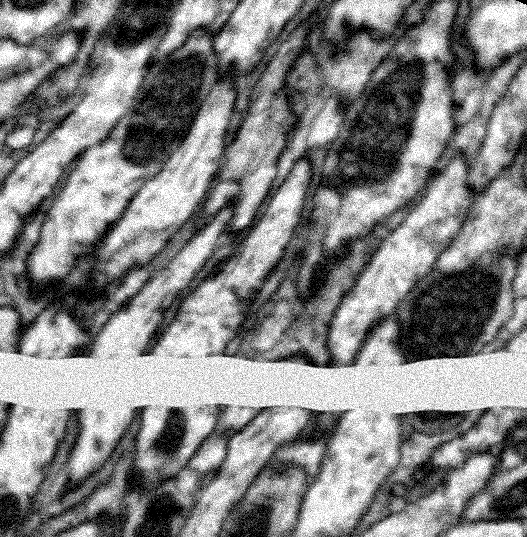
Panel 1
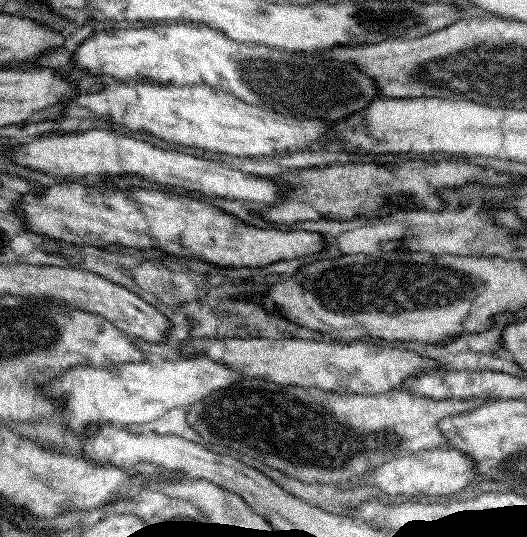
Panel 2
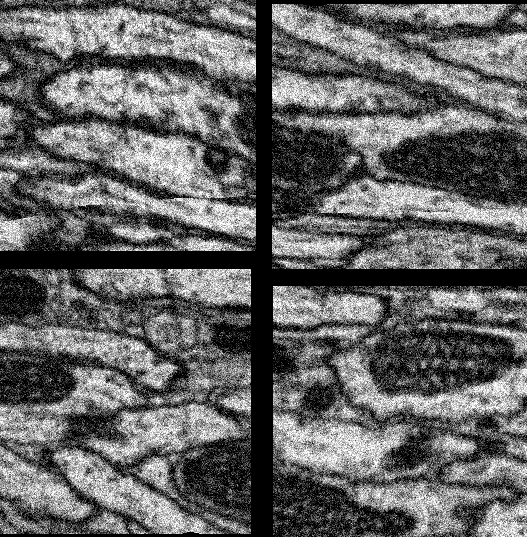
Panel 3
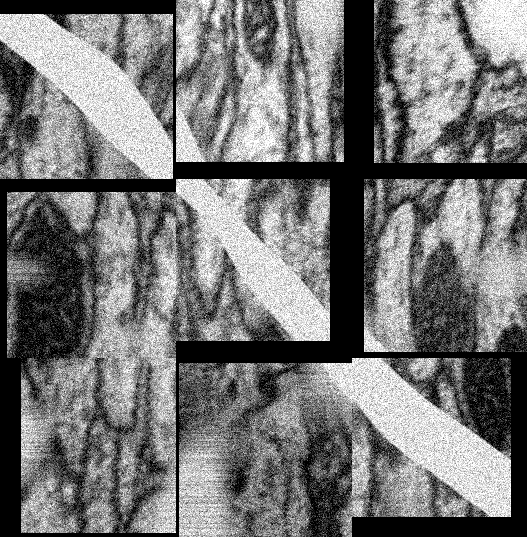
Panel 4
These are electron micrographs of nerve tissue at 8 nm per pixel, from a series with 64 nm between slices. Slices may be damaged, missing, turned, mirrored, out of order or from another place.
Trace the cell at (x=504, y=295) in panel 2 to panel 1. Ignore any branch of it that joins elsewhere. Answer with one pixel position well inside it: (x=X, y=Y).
(x=388, y=137)

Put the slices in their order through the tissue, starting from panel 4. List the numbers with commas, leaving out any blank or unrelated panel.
4, 1, 2, 3

